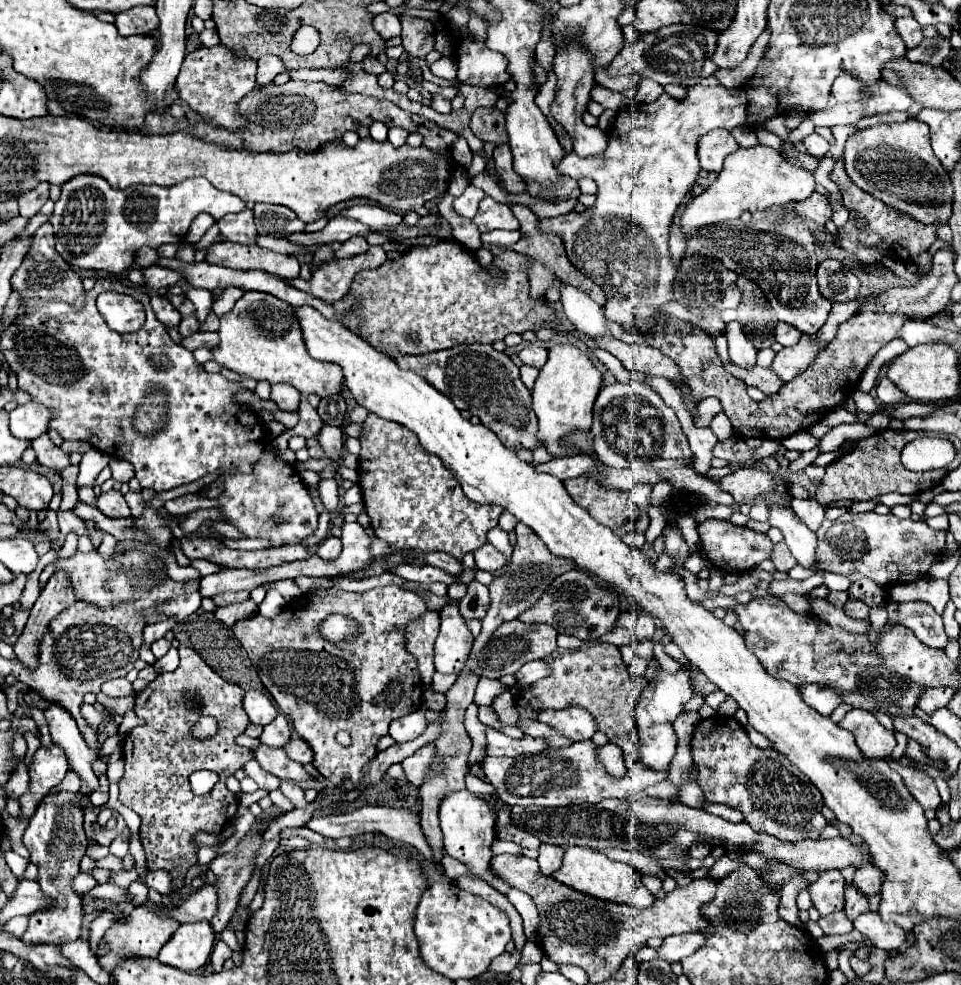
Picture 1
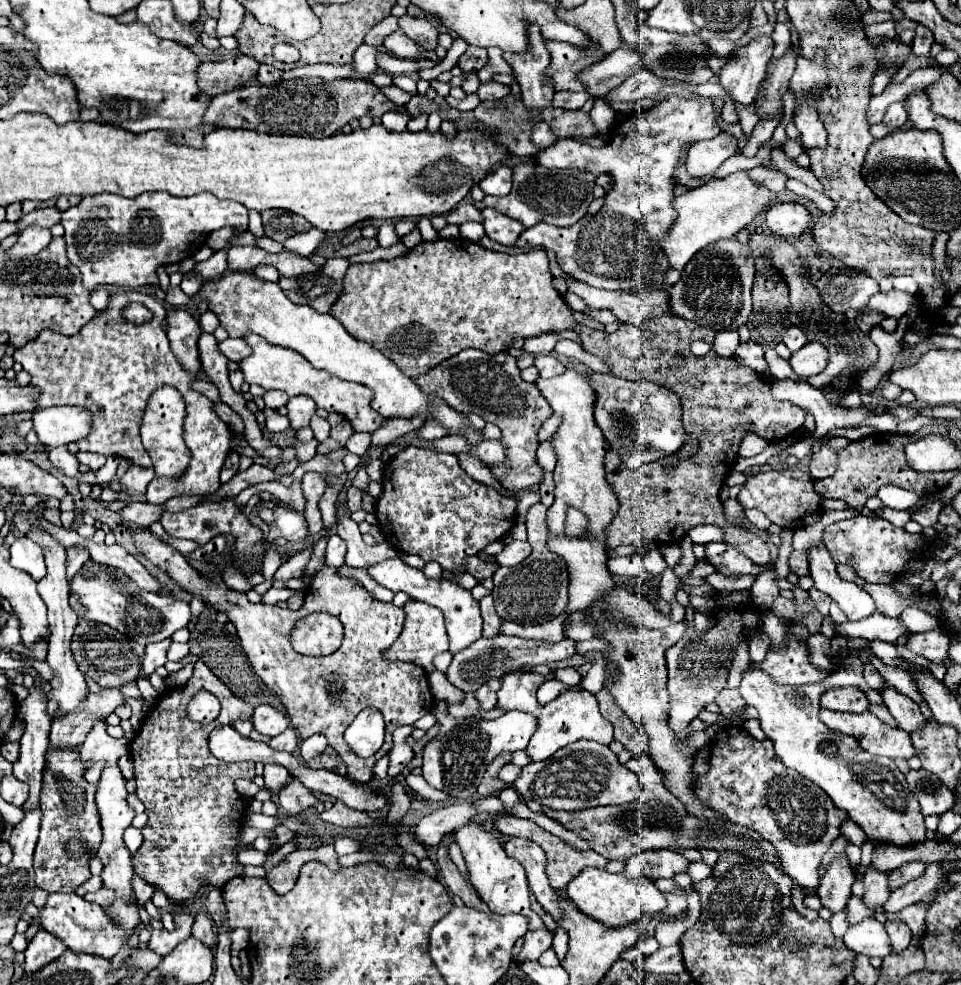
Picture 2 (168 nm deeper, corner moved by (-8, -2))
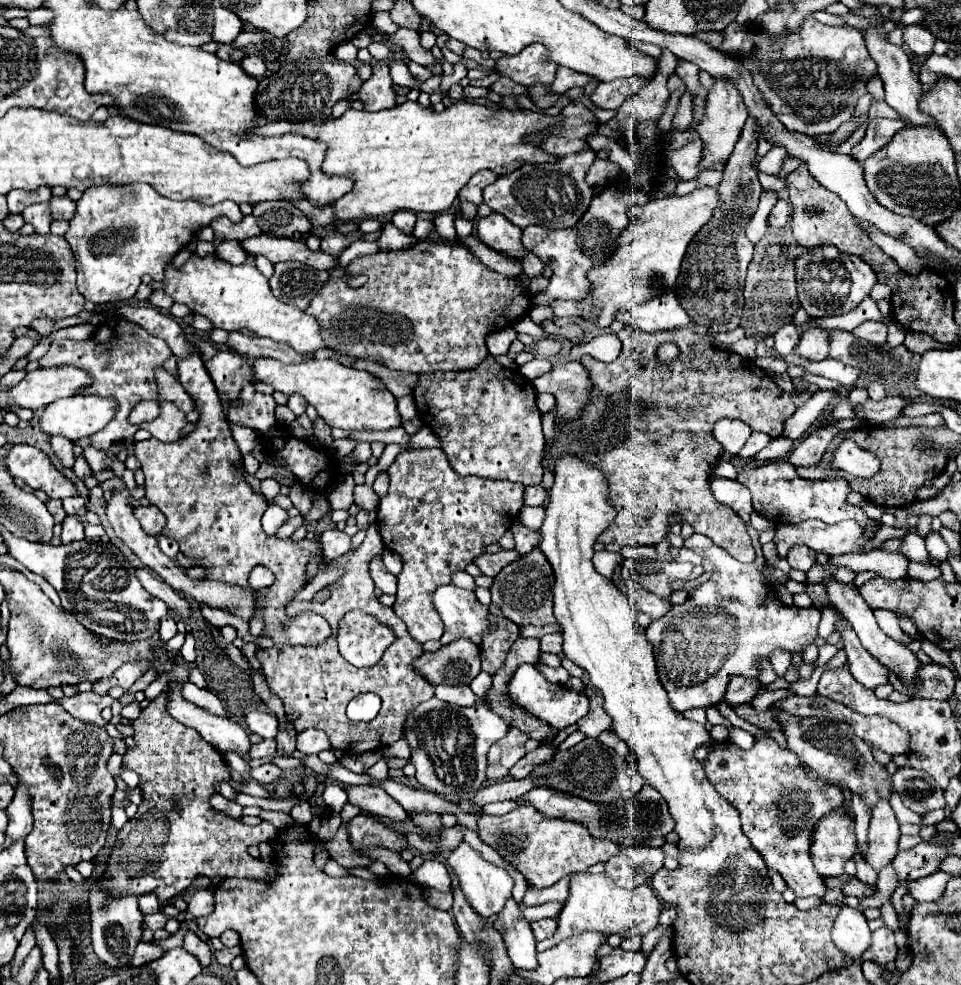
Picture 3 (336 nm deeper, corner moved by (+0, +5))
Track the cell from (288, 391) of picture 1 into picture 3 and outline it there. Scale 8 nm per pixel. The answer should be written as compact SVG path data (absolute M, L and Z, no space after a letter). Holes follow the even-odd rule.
M291 394L287 406L289 406L289 410L291 410L295 416L301 416L301 414L305 412L305 408L307 408L307 400L305 400L301 394Z

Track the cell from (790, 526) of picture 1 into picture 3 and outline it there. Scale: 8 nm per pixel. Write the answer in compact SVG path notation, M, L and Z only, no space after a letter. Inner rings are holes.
M833 576L823 578L821 584L825 586L833 608L851 624L851 628L857 632L861 644L863 644L873 656L877 656L877 660L879 660L887 670L891 670L891 672L899 678L899 682L901 682L903 686L909 686L911 690L917 690L917 688L919 688L919 676L917 676L917 672L921 670L923 664L919 662L919 658L915 656L915 652L911 652L907 646L895 642L893 638L889 638L889 636L879 628L879 624L877 624L877 620L875 620L875 616L873 616L873 610L871 610L871 608L865 604L865 600L861 598L857 586L853 586L853 584L841 584L841 582L837 582Z

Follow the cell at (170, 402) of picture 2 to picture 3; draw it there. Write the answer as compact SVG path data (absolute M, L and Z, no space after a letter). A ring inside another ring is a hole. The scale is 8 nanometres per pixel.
M191 350L185 358L177 358L177 366L179 382L197 400L201 414L199 428L173 444L155 438L135 444L137 460L145 474L145 496L167 518L163 534L177 540L185 556L197 558L197 564L207 568L207 578L213 580L225 580L247 588L249 570L259 564L269 568L275 574L275 584L269 588L267 596L257 598L257 608L267 606L263 632L269 634L275 644L313 646L327 640L327 632L321 636L295 636L293 620L285 616L285 604L307 584L305 564L319 546L313 540L277 540L263 532L261 516L265 512L265 498L255 494L241 478L237 468L241 452L223 418L219 394L199 352Z

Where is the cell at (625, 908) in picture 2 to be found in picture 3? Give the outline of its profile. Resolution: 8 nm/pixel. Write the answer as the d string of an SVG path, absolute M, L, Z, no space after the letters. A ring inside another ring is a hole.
M577 872L571 878L569 884L569 900L565 902L561 914L559 914L559 926L557 932L543 940L537 942L537 952L547 950L555 944L559 944L561 940L577 934L577 932L603 932L603 934L623 934L629 936L631 926L637 926L637 936L647 934L649 930L653 930L659 924L659 914L661 914L661 900L657 898L657 894L653 892L653 888L649 884L641 884L633 890L621 888L617 886L607 874L589 874L589 872Z

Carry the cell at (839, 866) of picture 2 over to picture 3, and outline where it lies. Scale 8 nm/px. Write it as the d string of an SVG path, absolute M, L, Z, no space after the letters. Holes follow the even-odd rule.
M841 808L829 812L821 818L813 832L813 848L811 858L815 870L823 878L841 876L843 864L857 852L855 842L855 824L851 818L841 814Z

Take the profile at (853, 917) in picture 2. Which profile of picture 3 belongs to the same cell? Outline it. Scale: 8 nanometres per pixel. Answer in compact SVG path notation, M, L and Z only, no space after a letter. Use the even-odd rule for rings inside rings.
M891 864L884 867L878 873L878 876L877 888L879 888L879 890L877 890L877 894L875 894L875 896L861 900L861 904L859 904L861 912L865 912L867 908L881 908L881 906L889 900L889 896L893 894L893 890L899 886L897 876L893 876L893 867Z

